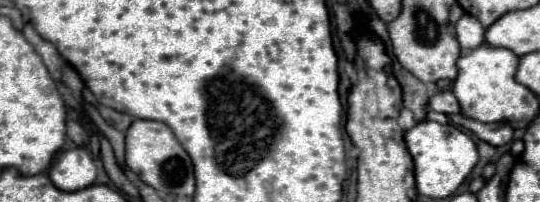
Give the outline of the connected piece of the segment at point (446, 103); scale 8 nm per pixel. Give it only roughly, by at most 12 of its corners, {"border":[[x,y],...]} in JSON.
{"border":[[451,90],[433,94],[429,108],[443,114],[459,112]]}

